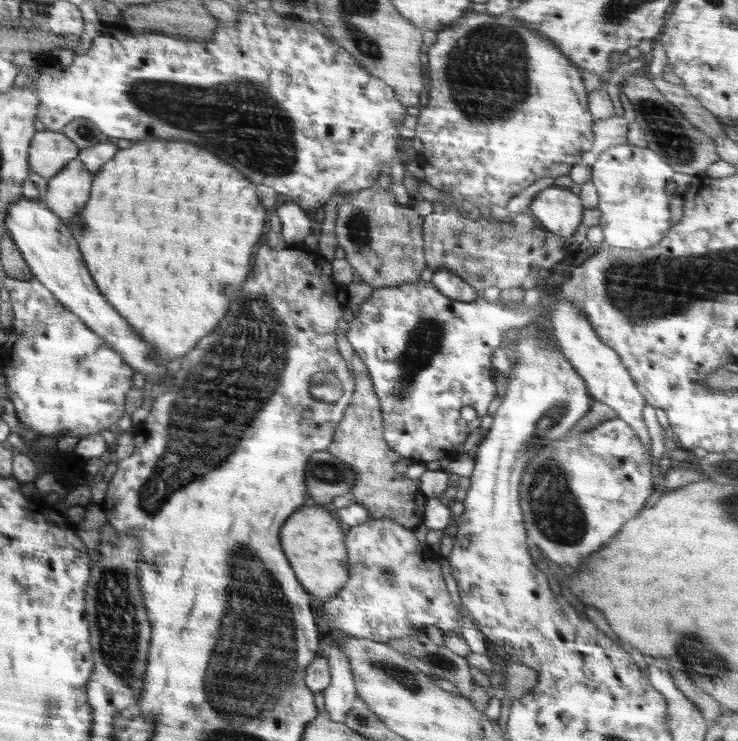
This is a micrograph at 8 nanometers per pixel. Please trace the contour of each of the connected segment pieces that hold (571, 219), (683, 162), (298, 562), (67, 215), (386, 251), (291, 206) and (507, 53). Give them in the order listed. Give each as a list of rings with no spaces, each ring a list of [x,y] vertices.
[[[552,185],[532,200],[528,212],[538,226],[558,236],[571,237],[580,226],[585,208],[581,198],[570,189]]]
[[[637,73],[630,74],[625,79],[626,82],[621,82],[620,90],[634,106],[635,121],[646,133],[647,147],[662,157],[675,172],[697,175],[704,173],[709,166],[721,159],[713,139],[686,120],[686,117],[664,97],[650,79]]]
[[[322,505],[302,506],[288,516],[280,528],[280,545],[290,561],[304,590],[324,602],[330,600],[348,580],[348,551],[345,542],[346,527]]]
[[[70,160],[58,174],[49,179],[43,203],[64,222],[79,214],[88,202],[93,176],[84,162]]]
[[[386,172],[376,179],[372,187],[352,191],[344,203],[336,210],[336,236],[338,245],[344,249],[348,263],[355,270],[358,281],[370,285],[373,289],[399,286],[400,284],[421,281],[421,273],[427,269],[424,260],[424,237],[422,226],[424,217],[415,213],[413,206],[400,205],[390,191],[390,178]]]
[[[280,203],[276,206],[276,216],[282,223],[281,234],[288,248],[304,242],[310,234],[312,215],[300,208],[296,203]]]
[[[470,9],[456,21],[450,23],[446,28],[437,32],[437,39],[429,46],[427,52],[430,90],[429,100],[426,106],[421,106],[419,115],[410,120],[407,133],[410,136],[420,138],[423,148],[419,154],[419,160],[424,170],[424,178],[430,186],[448,193],[456,200],[468,200],[478,208],[482,206],[506,207],[512,196],[522,192],[524,188],[536,182],[539,178],[566,175],[570,169],[579,161],[580,157],[592,147],[592,125],[595,118],[588,109],[588,90],[582,79],[582,71],[569,60],[556,43],[550,41],[542,33],[532,31],[528,25],[520,23],[518,19],[510,14],[493,15],[488,11],[477,12]]]

